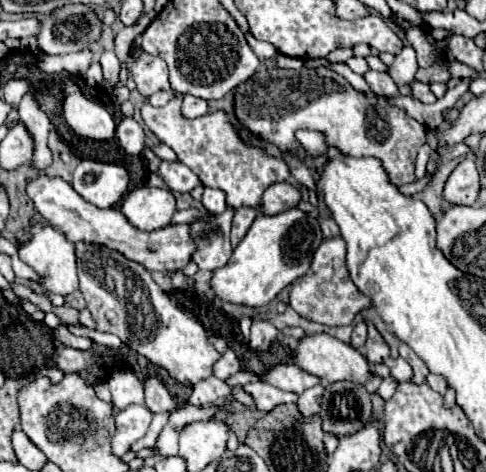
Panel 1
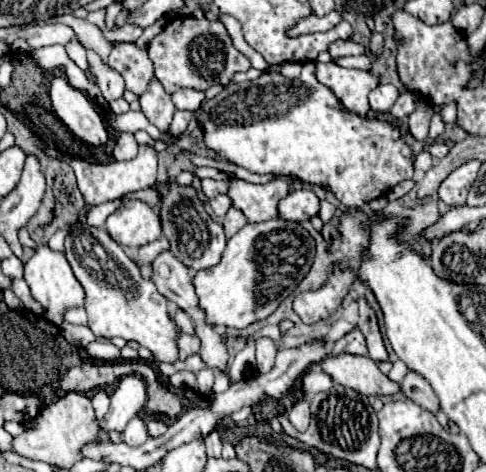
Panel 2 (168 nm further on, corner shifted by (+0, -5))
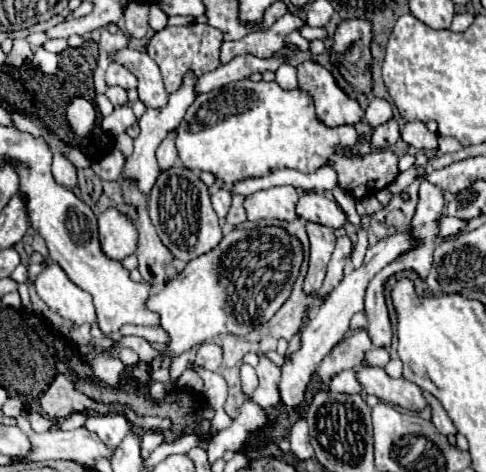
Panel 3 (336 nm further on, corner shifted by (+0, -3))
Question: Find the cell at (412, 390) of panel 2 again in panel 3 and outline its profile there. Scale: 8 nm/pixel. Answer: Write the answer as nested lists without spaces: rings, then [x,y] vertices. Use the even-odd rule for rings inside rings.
[[[423,393],[423,395],[429,401],[429,405],[433,407],[433,425],[437,427],[437,431],[443,433],[443,435],[457,435],[457,429],[455,429],[453,421],[447,417],[447,411],[443,411],[441,403],[429,393]]]

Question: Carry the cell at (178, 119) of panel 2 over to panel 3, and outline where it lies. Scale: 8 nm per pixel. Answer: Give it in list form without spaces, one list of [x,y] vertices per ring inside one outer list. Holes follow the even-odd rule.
[[[169,133],[169,137],[159,145],[157,149],[157,163],[159,169],[165,171],[169,167],[173,167],[177,161],[177,149],[175,149],[175,133]]]

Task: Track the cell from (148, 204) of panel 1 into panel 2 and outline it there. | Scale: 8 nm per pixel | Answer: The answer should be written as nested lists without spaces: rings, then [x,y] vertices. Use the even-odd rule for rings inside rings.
[[[127,201],[107,219],[109,235],[127,249],[139,249],[161,235],[159,213],[145,201]]]

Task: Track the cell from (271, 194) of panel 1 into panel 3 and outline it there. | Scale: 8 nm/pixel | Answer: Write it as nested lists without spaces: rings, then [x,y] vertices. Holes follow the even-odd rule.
[[[301,193],[297,215],[305,221],[313,221],[331,229],[339,229],[347,221],[347,213],[325,193]]]

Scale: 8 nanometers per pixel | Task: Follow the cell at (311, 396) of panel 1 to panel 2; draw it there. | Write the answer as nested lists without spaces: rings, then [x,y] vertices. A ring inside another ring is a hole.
[[[303,397],[303,399],[299,399],[295,405],[293,405],[293,409],[289,411],[289,421],[293,423],[293,427],[297,429],[297,431],[305,431],[307,427],[309,427],[309,401]]]

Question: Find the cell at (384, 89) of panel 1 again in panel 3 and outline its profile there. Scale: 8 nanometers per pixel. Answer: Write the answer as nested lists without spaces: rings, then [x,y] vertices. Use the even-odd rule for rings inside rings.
[[[373,97],[369,101],[369,107],[365,109],[365,121],[371,127],[379,127],[379,125],[391,121],[391,117],[393,117],[391,103],[387,103],[385,99],[377,99],[377,97]]]

